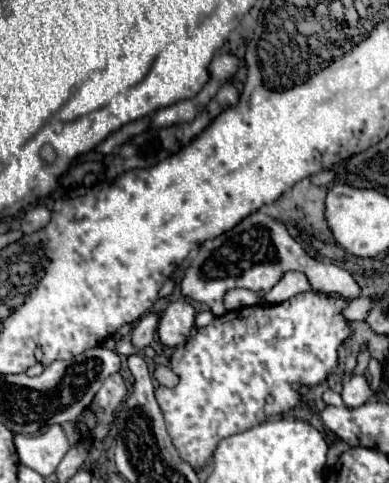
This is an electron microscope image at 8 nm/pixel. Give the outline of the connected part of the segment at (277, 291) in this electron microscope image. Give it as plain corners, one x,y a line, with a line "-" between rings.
289,271
285,273
285,277
269,291
263,295
261,303
283,303
299,293
305,293
305,291
311,291
311,285
305,277
305,273
297,273
297,271

